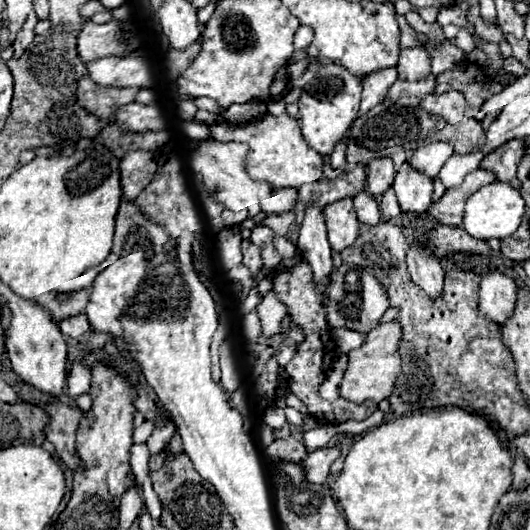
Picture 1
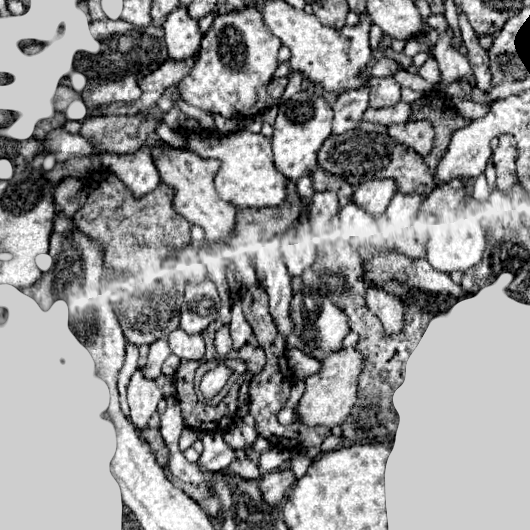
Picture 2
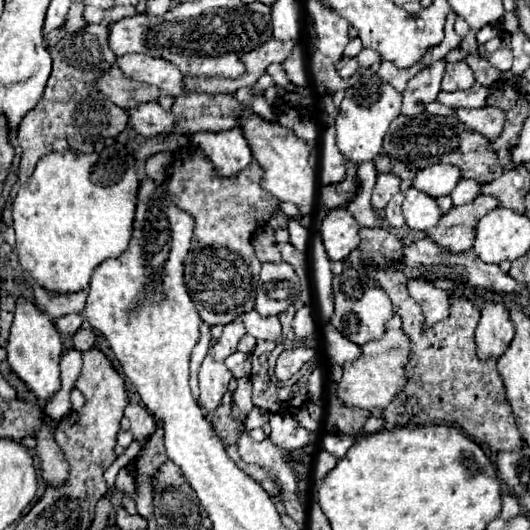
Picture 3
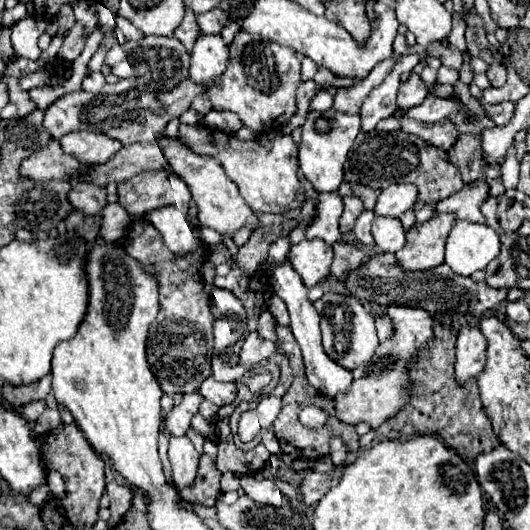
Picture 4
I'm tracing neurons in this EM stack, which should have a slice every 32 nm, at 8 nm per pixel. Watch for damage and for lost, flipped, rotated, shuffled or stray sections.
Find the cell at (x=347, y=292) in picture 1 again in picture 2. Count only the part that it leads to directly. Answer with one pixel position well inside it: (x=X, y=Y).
(x=319, y=329)

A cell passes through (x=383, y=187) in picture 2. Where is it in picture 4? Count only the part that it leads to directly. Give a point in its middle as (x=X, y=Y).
(x=394, y=201)

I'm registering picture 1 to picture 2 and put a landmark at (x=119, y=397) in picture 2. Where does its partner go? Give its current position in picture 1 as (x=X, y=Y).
(x=211, y=363)

